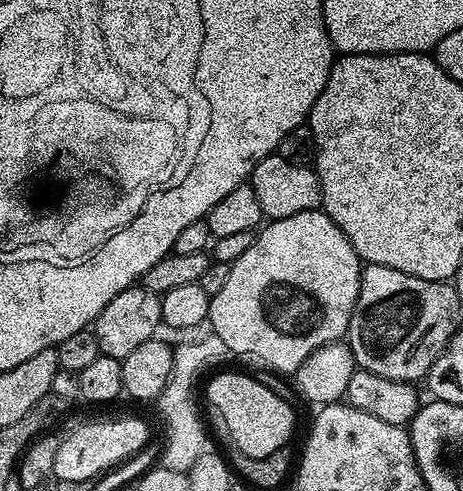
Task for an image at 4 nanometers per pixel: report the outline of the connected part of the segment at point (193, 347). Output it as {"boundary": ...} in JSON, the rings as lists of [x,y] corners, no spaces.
{"boundary":[[[212,335],[201,337],[198,341],[185,341],[173,351],[173,366],[169,382],[161,396],[155,402],[155,408],[161,412],[165,420],[165,454],[159,458],[160,464],[167,466],[171,471],[188,473],[189,468],[199,459],[199,455],[206,452],[205,425],[201,422],[201,413],[197,410],[197,401],[193,392],[197,389],[197,380],[201,372],[212,363],[213,357],[226,356],[227,350],[223,339]]]}

